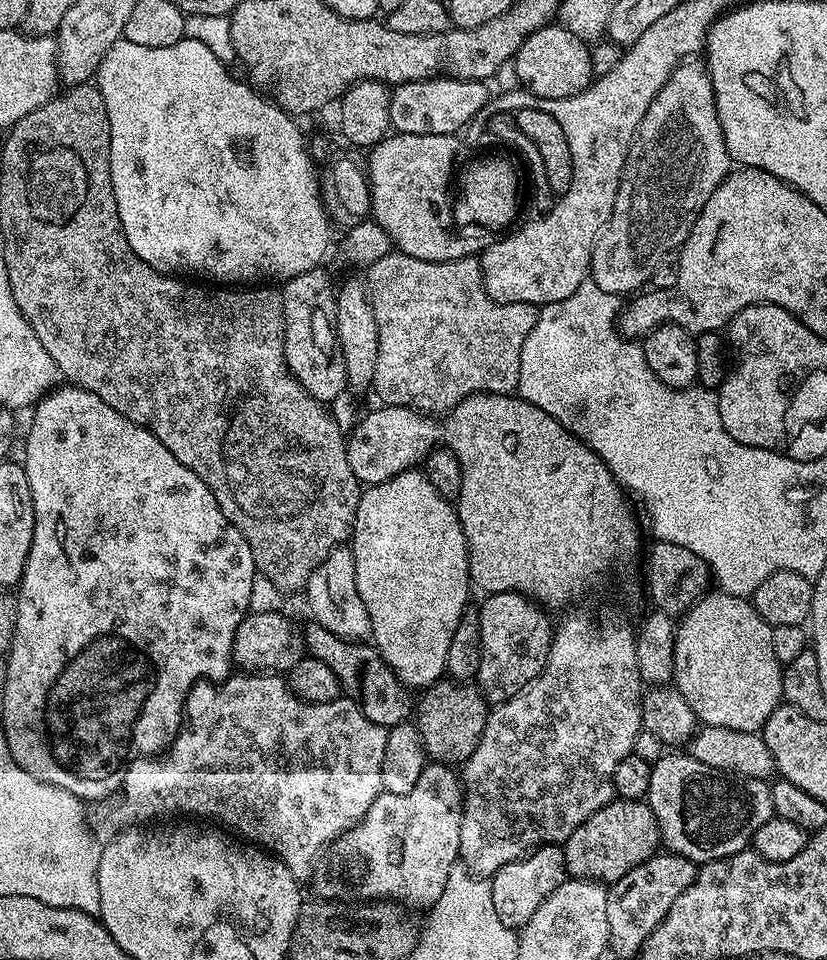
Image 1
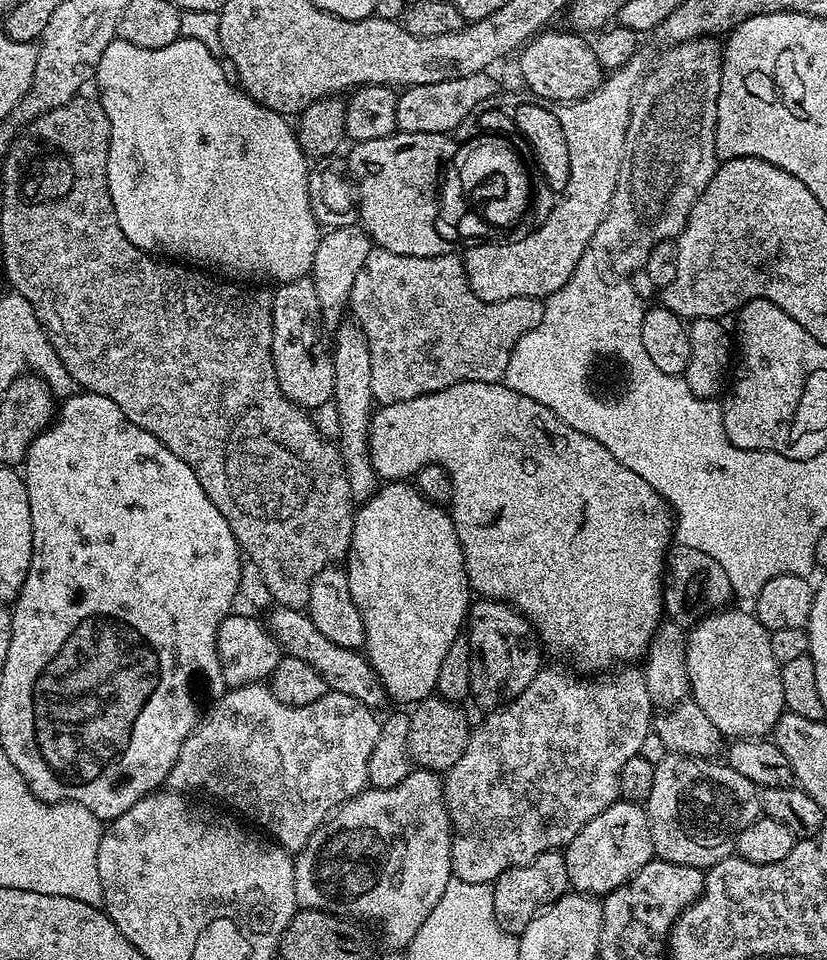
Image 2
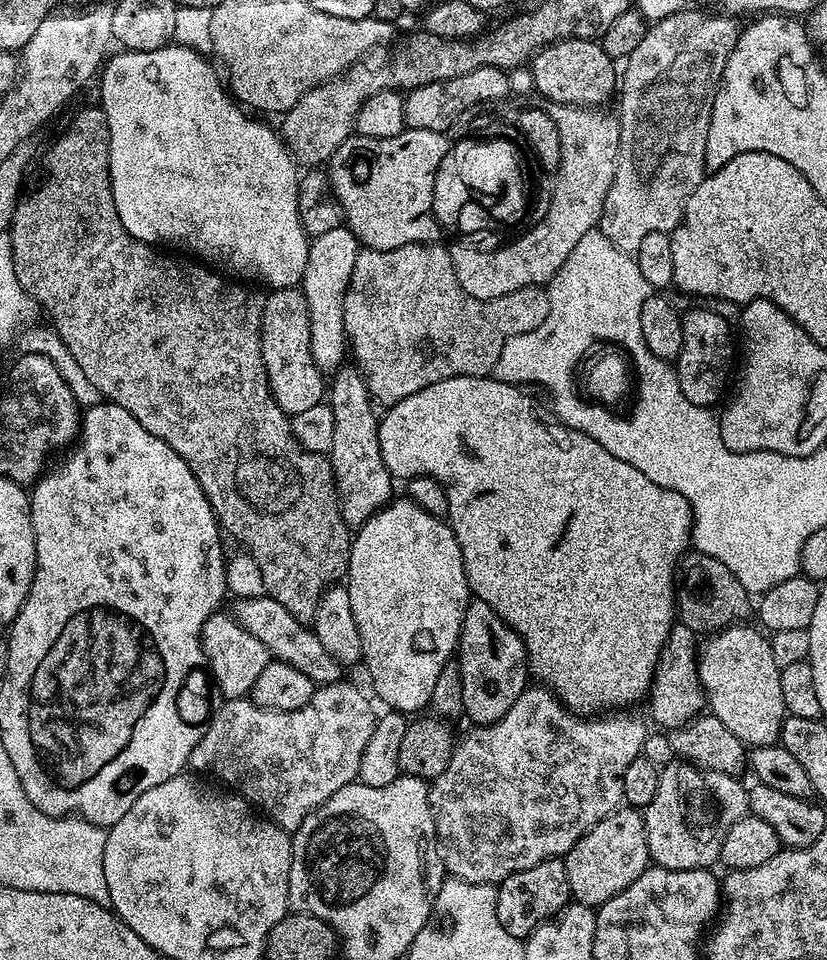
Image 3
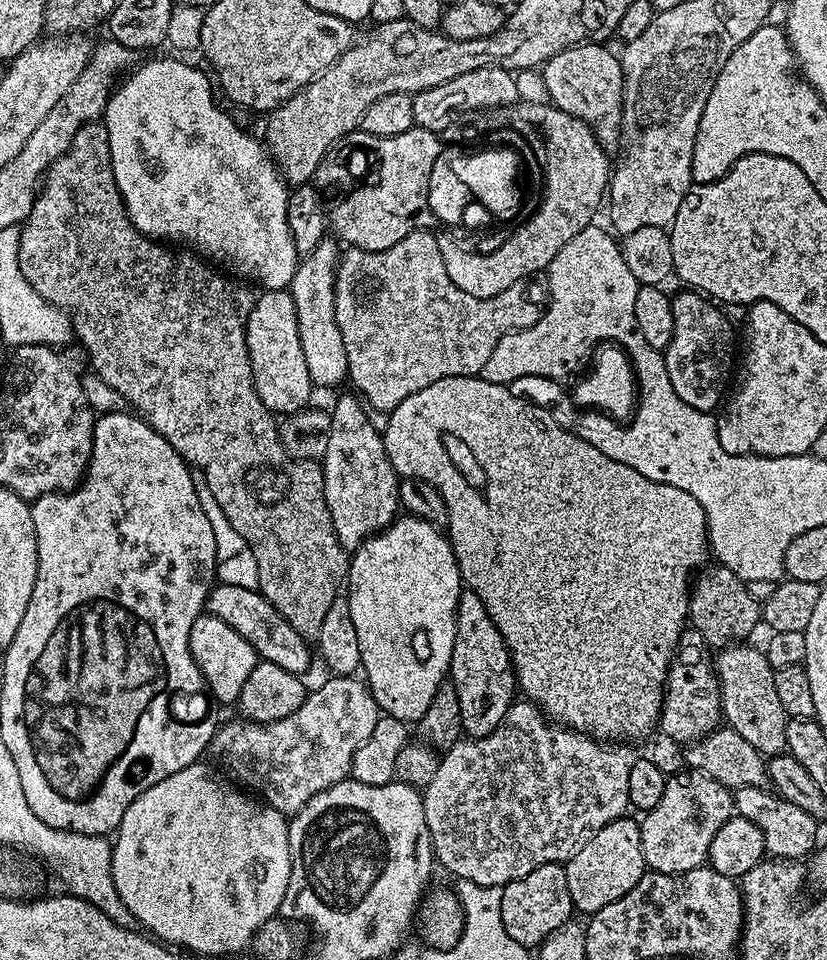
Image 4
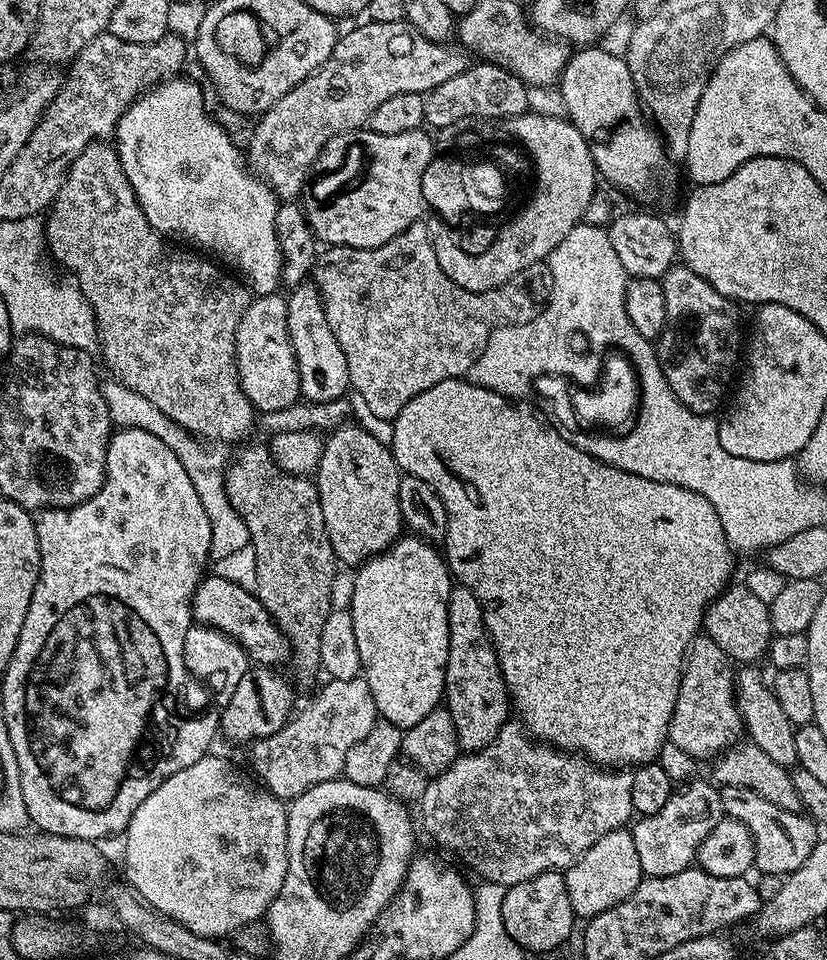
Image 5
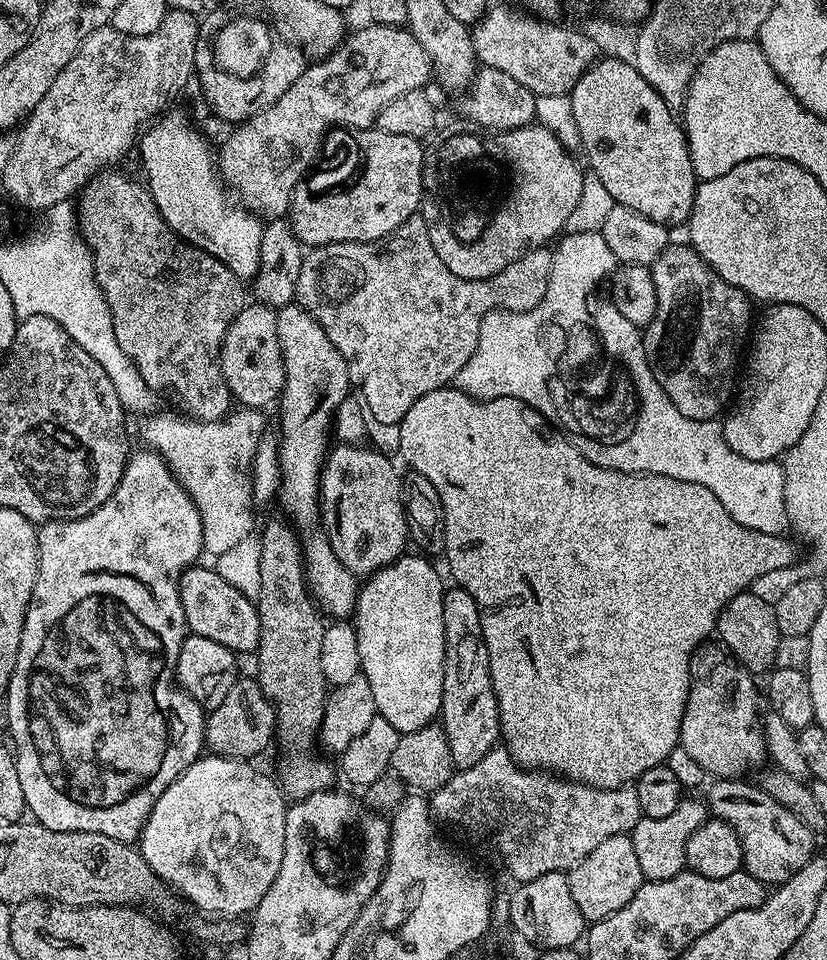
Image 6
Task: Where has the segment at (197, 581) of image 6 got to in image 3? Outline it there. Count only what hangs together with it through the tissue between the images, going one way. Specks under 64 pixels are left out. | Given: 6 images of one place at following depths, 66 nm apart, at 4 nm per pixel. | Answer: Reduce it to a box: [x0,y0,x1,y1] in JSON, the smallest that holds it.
[235,594,341,686]

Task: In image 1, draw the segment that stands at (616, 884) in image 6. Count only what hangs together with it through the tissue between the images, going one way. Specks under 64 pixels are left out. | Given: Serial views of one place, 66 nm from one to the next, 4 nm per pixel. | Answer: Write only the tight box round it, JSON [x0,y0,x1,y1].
[562,798,661,886]

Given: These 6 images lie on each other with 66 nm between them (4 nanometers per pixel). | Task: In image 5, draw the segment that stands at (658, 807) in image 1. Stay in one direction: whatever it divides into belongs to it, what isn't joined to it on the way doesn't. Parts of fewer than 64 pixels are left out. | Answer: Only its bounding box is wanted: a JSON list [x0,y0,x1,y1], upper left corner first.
[631,779,726,877]

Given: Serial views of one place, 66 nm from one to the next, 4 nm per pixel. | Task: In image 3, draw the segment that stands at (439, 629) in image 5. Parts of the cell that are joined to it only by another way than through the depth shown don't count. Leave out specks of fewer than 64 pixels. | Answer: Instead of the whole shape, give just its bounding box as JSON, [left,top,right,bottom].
[346,498,470,714]

